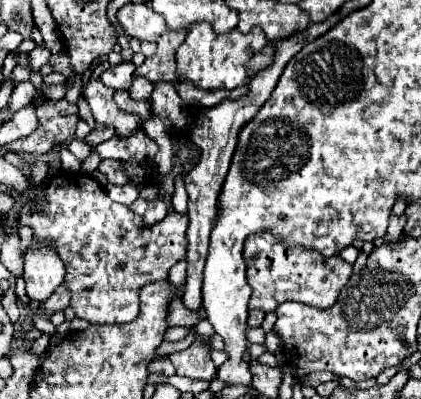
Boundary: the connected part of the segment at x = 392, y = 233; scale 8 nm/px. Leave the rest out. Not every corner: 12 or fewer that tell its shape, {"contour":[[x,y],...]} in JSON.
{"contour":[[391,213],[385,243],[395,243],[405,227],[405,215]]}

